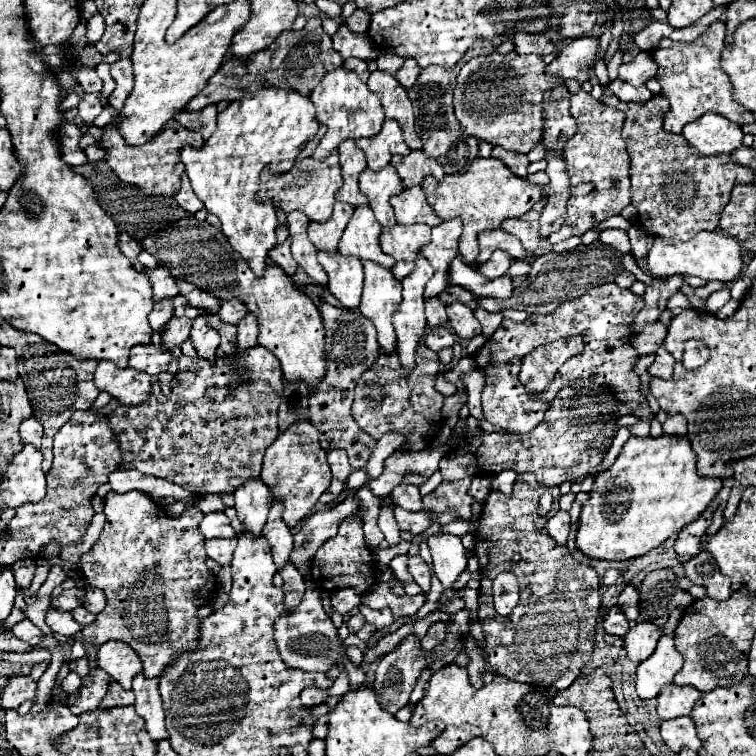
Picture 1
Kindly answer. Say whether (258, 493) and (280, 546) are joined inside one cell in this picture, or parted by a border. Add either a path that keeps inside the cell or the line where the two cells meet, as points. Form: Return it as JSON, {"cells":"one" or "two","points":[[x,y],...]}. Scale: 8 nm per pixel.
{"cells":"two","points":[[262,534],[263,527],[265,526],[265,523],[267,522],[269,516],[269,511],[273,506],[274,498]]}

